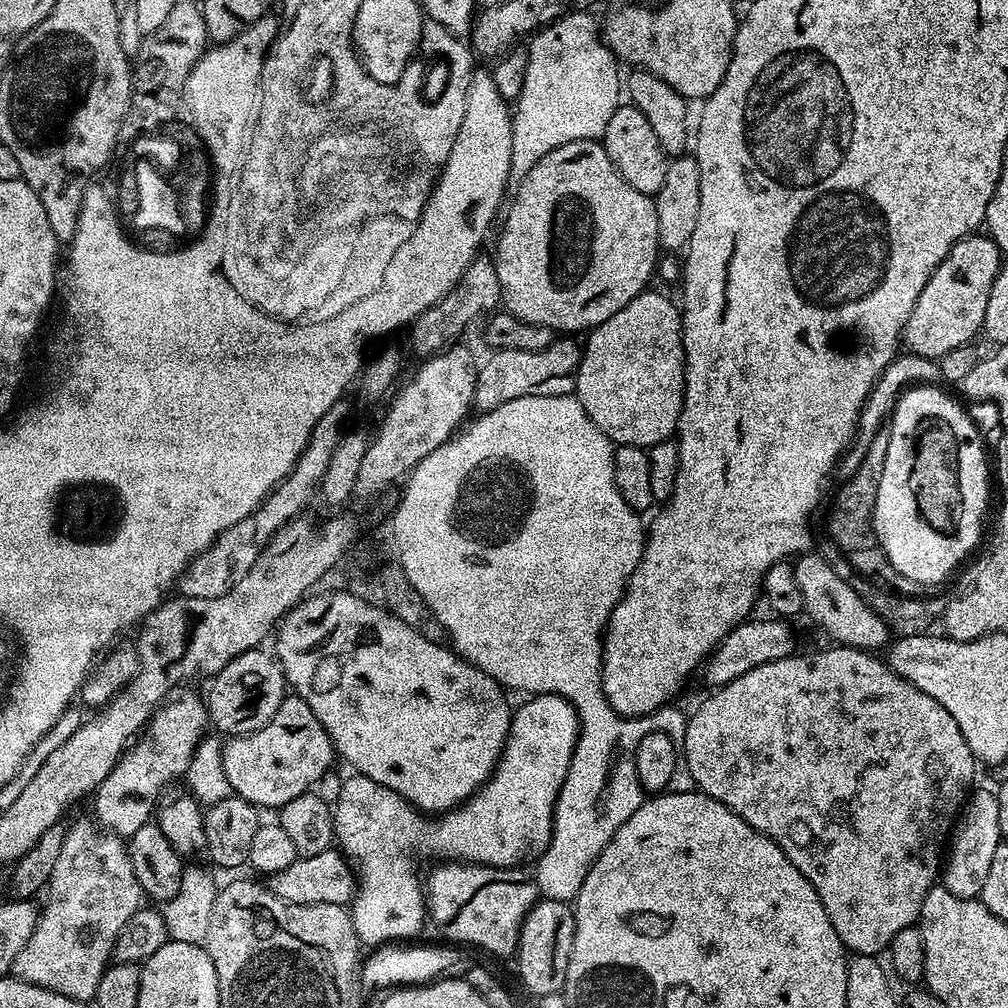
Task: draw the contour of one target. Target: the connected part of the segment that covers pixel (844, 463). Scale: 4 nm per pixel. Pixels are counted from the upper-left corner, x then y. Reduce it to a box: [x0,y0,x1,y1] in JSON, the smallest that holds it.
[835,351,941,481]

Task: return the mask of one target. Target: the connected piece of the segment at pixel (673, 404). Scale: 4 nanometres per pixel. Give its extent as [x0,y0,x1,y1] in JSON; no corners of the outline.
[574,290,684,450]

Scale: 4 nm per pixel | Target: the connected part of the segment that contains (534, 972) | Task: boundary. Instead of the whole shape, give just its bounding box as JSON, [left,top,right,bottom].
[514,899,575,997]

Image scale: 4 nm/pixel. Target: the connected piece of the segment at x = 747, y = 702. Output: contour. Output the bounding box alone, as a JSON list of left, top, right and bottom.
[682,646,978,957]

